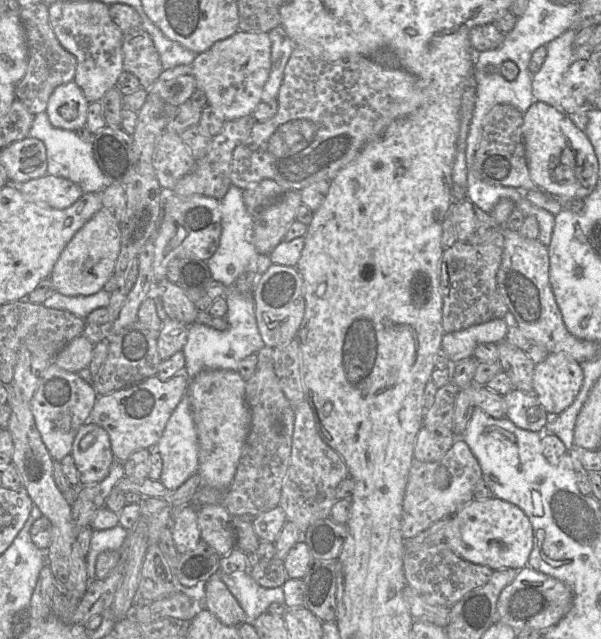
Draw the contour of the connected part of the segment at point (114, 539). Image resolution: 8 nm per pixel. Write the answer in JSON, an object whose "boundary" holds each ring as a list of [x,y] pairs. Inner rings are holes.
{"boundary":[[[120,524],[111,529],[93,530],[89,553],[86,556],[86,570],[90,580],[95,576],[95,564],[98,555],[104,551],[120,551],[129,531]]]}

